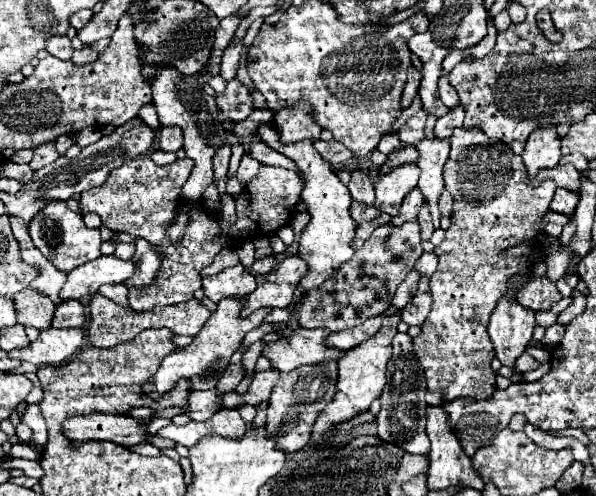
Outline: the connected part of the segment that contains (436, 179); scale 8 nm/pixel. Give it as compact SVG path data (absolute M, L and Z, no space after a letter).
M424 137L418 145L420 151L420 159L416 161L416 165L420 167L420 181L418 181L418 189L424 193L426 203L430 207L430 215L432 215L432 223L438 229L440 227L440 211L438 211L438 195L444 189L444 181L442 181L442 167L448 159L448 151L450 151L450 143L448 141L432 141L428 137Z

